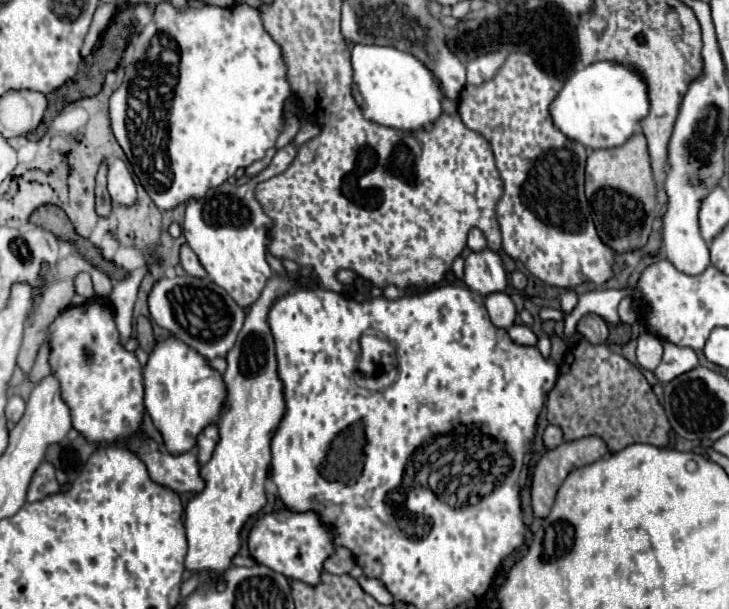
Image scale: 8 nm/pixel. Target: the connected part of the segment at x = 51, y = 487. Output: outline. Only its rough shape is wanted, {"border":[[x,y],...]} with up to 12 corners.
{"border":[[42,463],[28,487],[28,501],[58,493],[50,463]]}

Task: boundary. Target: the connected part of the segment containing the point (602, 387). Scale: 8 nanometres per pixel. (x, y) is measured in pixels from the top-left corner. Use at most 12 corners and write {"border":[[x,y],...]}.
{"border":[[580,341],[548,393],[566,441],[666,447],[670,423],[622,355]]}

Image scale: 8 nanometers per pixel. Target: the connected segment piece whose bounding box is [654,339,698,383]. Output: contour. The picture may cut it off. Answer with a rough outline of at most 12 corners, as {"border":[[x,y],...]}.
{"border":[[660,341],[664,357],[654,373],[662,383],[698,367],[694,349]]}

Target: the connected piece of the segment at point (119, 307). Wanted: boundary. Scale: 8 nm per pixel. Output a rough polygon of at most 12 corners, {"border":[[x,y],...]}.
{"border":[[146,267],[116,281],[110,299],[122,343],[132,333],[132,307]]}

